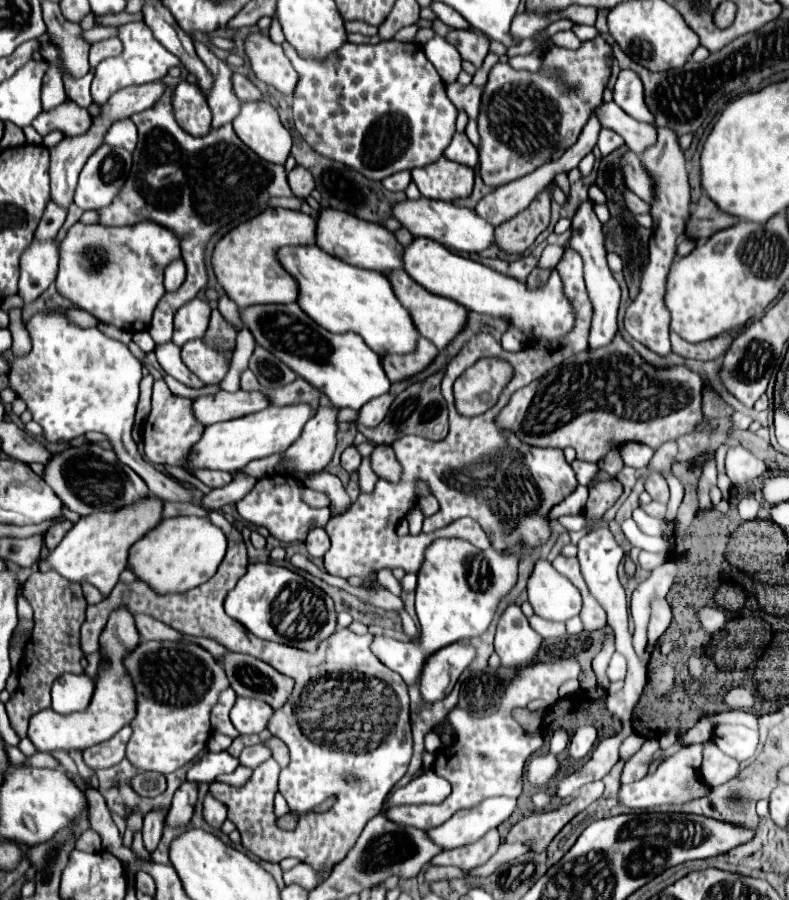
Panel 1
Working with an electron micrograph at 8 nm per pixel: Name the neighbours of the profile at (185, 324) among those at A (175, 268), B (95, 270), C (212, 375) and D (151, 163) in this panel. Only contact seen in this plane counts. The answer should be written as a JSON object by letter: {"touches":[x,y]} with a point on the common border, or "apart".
{"A":"apart","B":"apart","C":{"touches":[191,339]},"D":{"touches":[175,312]}}

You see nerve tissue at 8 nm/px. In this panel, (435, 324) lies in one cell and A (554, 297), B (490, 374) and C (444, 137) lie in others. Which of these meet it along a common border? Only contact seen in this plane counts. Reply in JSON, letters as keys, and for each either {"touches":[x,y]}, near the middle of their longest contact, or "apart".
{"A":{"touches":[434,293]},"B":"apart","C":"apart"}

